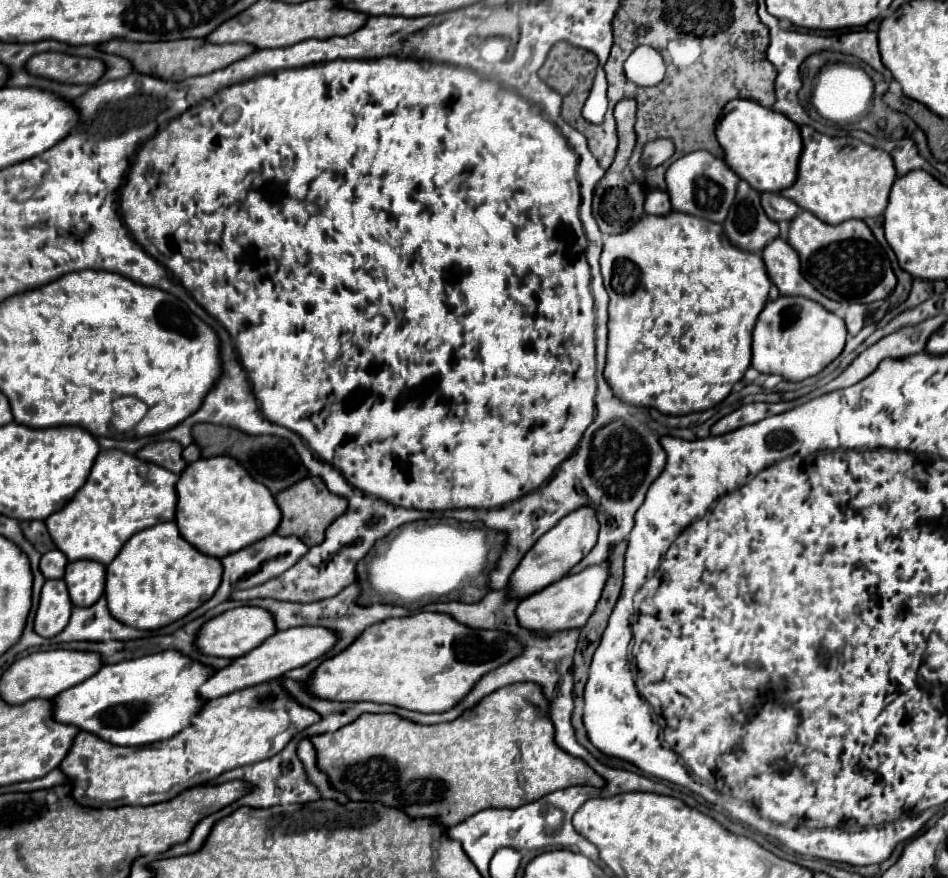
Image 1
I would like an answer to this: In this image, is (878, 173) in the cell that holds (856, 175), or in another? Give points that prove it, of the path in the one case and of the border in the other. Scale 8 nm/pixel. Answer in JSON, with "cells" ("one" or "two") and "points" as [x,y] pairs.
{"cells":"one","points":[[869,175]]}

